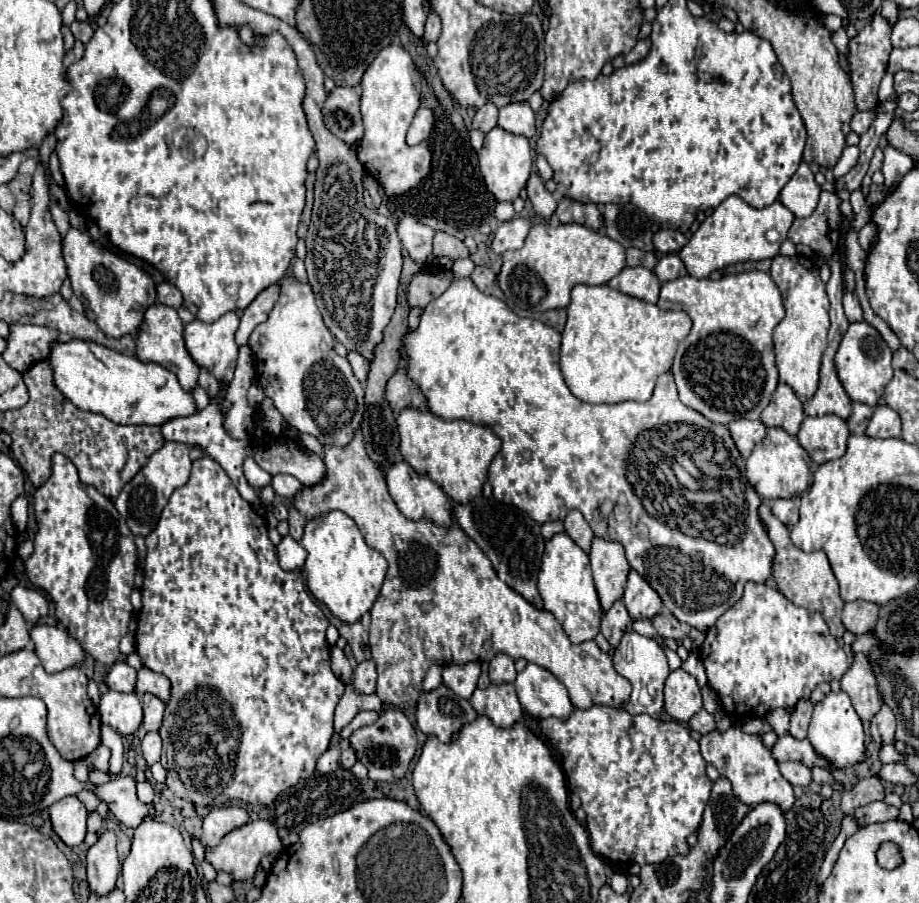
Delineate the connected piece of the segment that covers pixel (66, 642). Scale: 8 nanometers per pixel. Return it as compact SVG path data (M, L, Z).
M35 625L31 629L35 653L47 673L59 673L69 667L79 667L85 661L83 647L65 629L55 625Z

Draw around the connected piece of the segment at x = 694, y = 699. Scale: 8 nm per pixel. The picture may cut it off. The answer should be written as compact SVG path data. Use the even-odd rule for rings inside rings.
M683 669L671 671L665 681L665 711L679 723L687 723L701 707L701 693L693 675Z

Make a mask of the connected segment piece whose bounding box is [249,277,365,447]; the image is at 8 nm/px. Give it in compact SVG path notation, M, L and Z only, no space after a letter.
M293 277L281 279L281 295L265 323L257 325L249 337L249 347L255 355L255 377L265 395L273 399L277 411L301 433L317 437L323 445L345 447L357 433L365 413L365 389L355 377L349 361L333 351L335 337L323 325L323 317L315 305L311 287L297 283Z

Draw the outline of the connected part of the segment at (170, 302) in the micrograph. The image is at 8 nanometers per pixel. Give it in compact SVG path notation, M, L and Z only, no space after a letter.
M163 281L161 285L157 285L157 303L179 309L183 305L183 295L179 293L179 289L167 281Z

